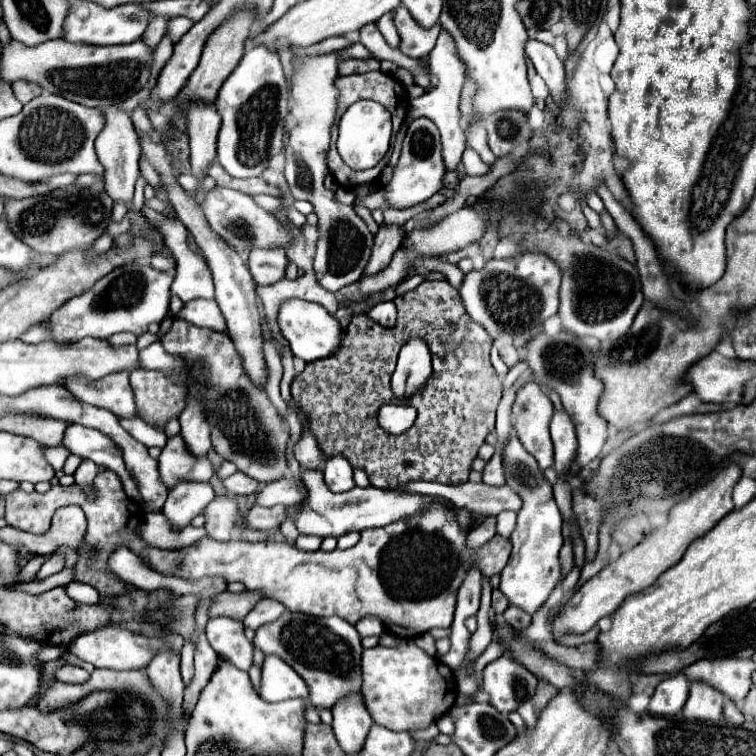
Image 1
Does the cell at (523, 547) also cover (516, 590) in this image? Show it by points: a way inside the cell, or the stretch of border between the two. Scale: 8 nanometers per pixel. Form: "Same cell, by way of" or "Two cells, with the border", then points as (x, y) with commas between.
Same cell, by way of (532, 572)

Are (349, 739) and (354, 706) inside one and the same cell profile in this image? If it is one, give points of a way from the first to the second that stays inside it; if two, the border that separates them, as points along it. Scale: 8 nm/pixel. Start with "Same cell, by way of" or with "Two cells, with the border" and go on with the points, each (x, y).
Same cell, by way of (352, 723)

